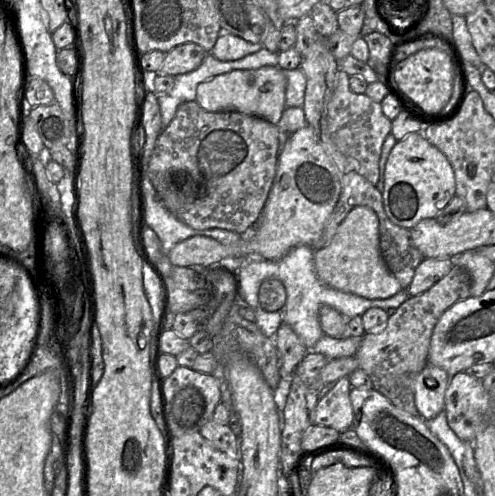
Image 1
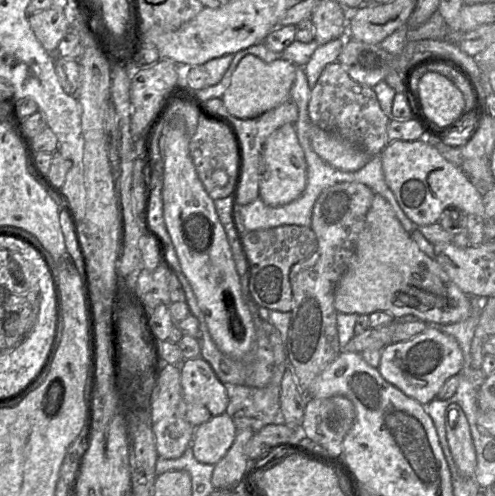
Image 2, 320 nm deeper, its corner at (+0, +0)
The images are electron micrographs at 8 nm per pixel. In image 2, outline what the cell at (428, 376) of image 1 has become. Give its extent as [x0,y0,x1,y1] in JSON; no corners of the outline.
[446,403,477,477]

